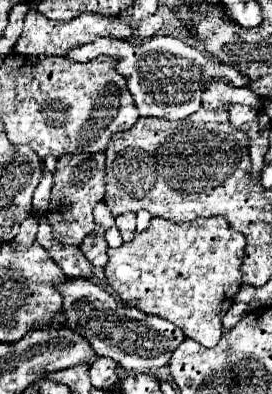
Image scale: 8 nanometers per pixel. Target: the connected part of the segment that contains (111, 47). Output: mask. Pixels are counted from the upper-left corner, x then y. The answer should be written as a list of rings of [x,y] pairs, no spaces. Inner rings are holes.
[[[170,35],[152,37],[150,41],[144,41],[144,43],[132,43],[128,39],[98,37],[94,43],[76,47],[74,51],[68,53],[68,57],[74,61],[90,61],[98,55],[108,55],[116,59],[116,71],[124,75],[140,115],[146,115],[146,117],[158,115],[170,121],[186,119],[188,115],[200,109],[200,97],[202,97],[202,91],[206,89],[206,83],[210,83],[210,79],[228,77],[232,85],[236,87],[246,85],[244,77],[234,67],[228,67],[216,61],[214,57],[206,57],[200,49],[190,47],[182,39],[170,37]]]

